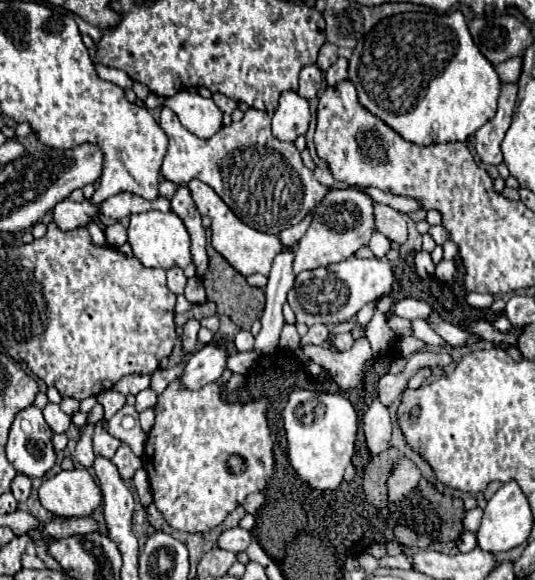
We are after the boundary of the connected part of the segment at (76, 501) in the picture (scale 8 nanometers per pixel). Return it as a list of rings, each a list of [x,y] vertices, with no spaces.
[[[87,469],[61,471],[39,487],[41,505],[59,517],[87,517],[101,503],[101,491]]]

